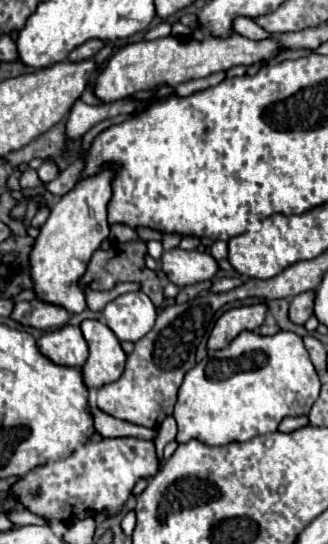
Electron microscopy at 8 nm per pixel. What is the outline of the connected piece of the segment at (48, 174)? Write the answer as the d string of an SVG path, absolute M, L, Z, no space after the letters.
M47 159L37 170L37 174L42 182L47 183L59 175L59 168L52 159Z

